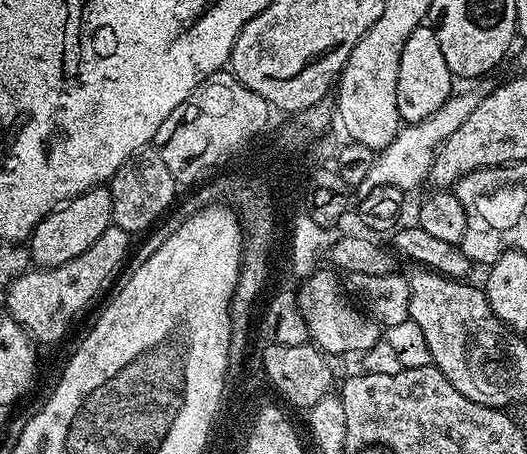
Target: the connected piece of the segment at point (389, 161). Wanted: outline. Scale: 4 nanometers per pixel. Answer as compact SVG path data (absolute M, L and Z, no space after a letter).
M471 92L454 93L450 98L447 98L445 104L437 112L433 112L432 116L426 117L423 121L404 125L394 140L376 155L368 175L355 188L356 195L363 197L369 192L373 192L373 189L377 187L391 186L404 192L410 192L422 181L425 182L430 175L435 151L453 132L457 132L457 129L461 128L466 117L476 108L478 99L478 95Z

